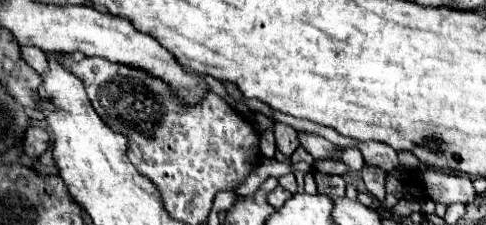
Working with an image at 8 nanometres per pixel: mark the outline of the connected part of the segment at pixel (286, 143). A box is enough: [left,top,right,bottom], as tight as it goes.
[274,123,300,157]

